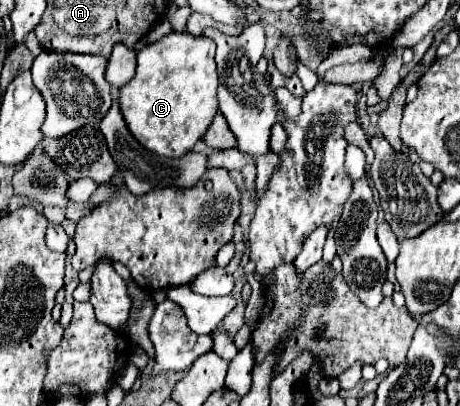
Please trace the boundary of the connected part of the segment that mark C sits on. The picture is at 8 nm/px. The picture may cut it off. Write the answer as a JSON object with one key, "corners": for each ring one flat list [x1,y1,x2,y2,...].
{"corners":[[170,32,138,52,136,76,120,88,120,108,134,138,148,150,180,158,204,136,218,112,216,44,206,36]]}

